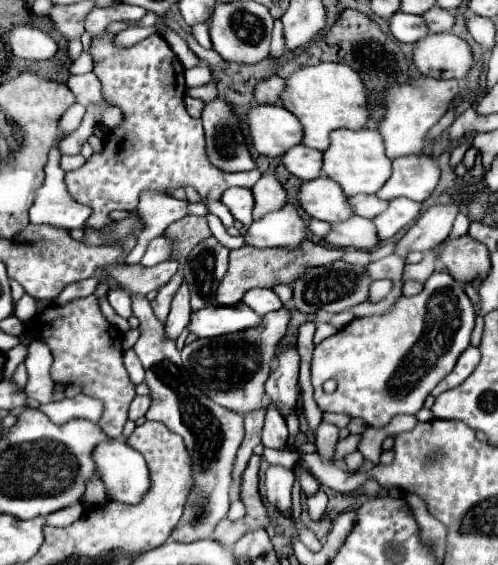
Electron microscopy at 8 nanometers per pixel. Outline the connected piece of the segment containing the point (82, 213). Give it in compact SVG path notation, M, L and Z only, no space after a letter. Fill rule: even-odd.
M54 147L48 159L44 185L38 189L36 201L30 209L30 221L36 225L56 225L72 231L82 229L90 215L90 207L76 203L68 195L64 185L64 171L60 169L60 153Z

